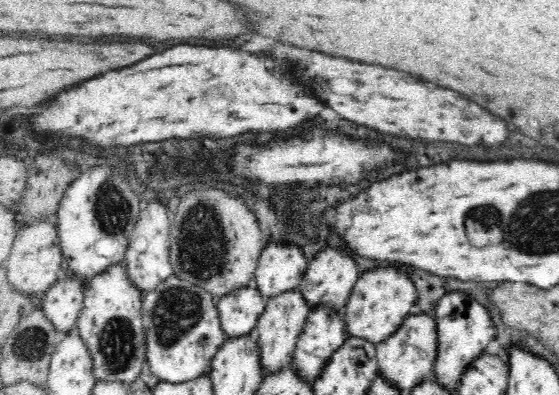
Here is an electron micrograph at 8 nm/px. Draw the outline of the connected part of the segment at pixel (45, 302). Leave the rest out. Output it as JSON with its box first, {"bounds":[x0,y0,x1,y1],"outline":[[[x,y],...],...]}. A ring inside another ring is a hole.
{"bounds":[38,278,84,337],"outline":[[[72,278],[60,280],[47,291],[38,305],[44,317],[53,325],[58,335],[67,337],[76,328],[83,306],[84,285],[76,285]]]}

